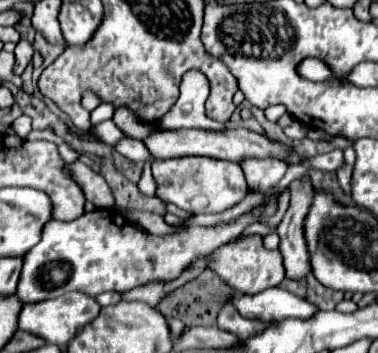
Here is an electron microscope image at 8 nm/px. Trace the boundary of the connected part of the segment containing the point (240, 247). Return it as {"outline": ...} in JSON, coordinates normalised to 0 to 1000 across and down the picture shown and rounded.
{"outline":[[[630,666],[624,677],[571,700],[556,722],[540,728],[556,768],[593,790],[624,830],[688,830],[709,813],[730,813],[757,768],[741,728],[741,711],[714,711],[693,694],[693,666]]]}

